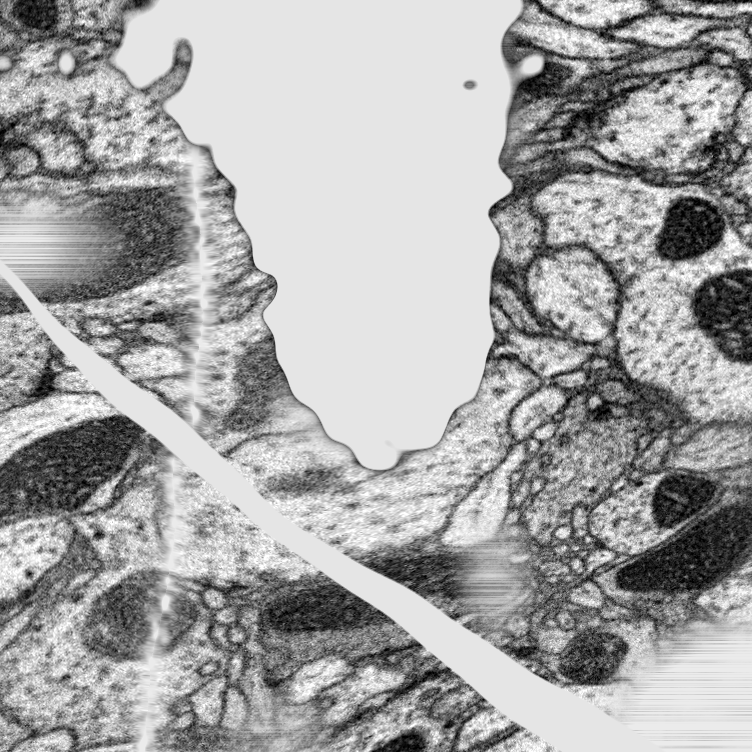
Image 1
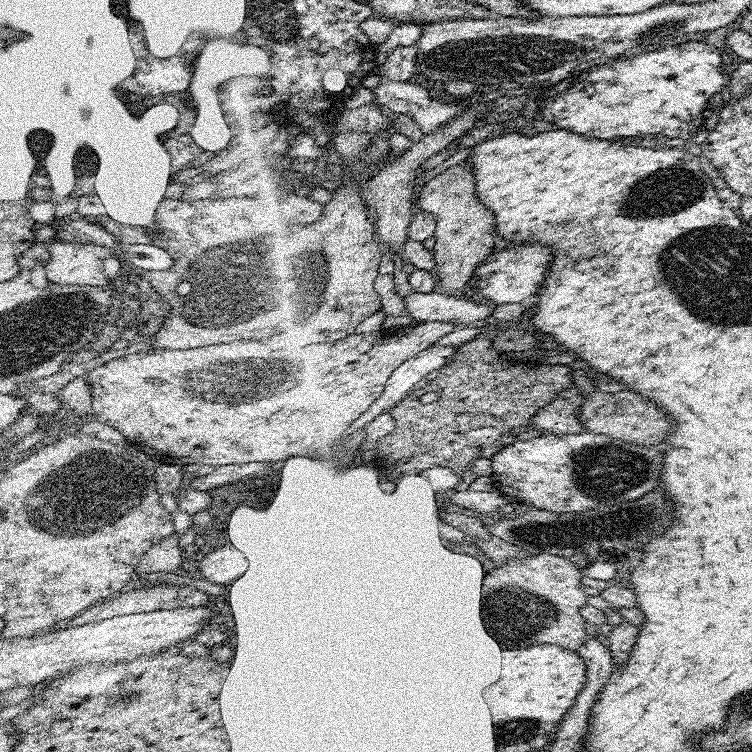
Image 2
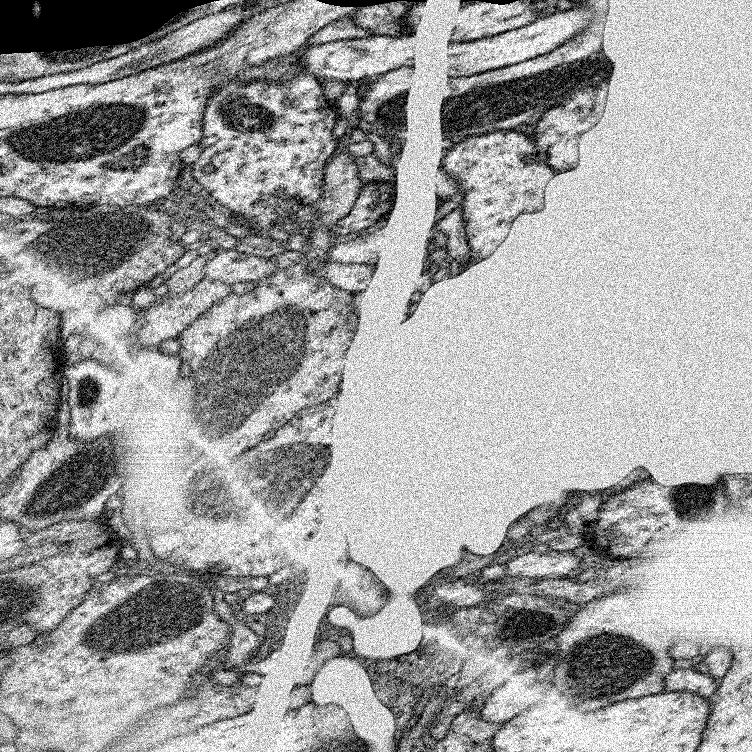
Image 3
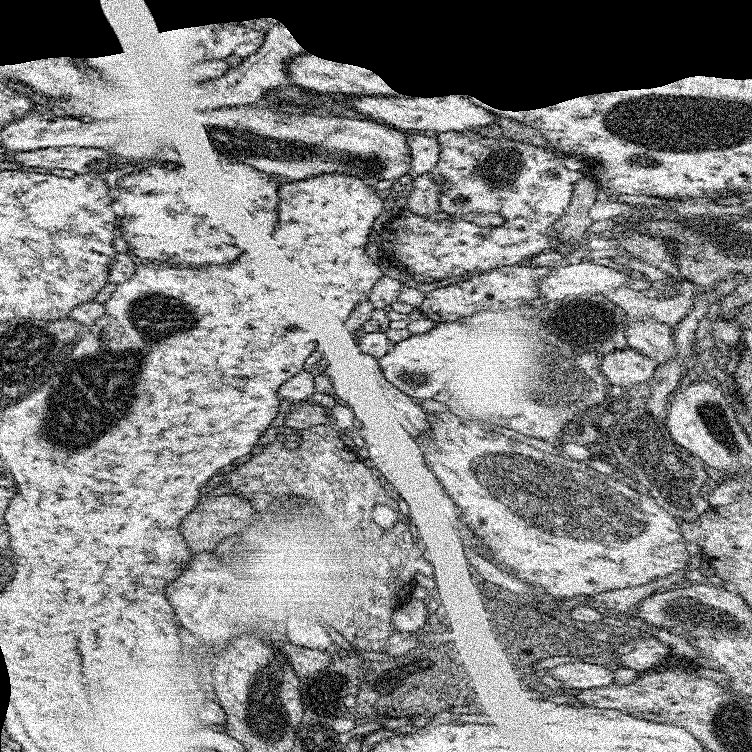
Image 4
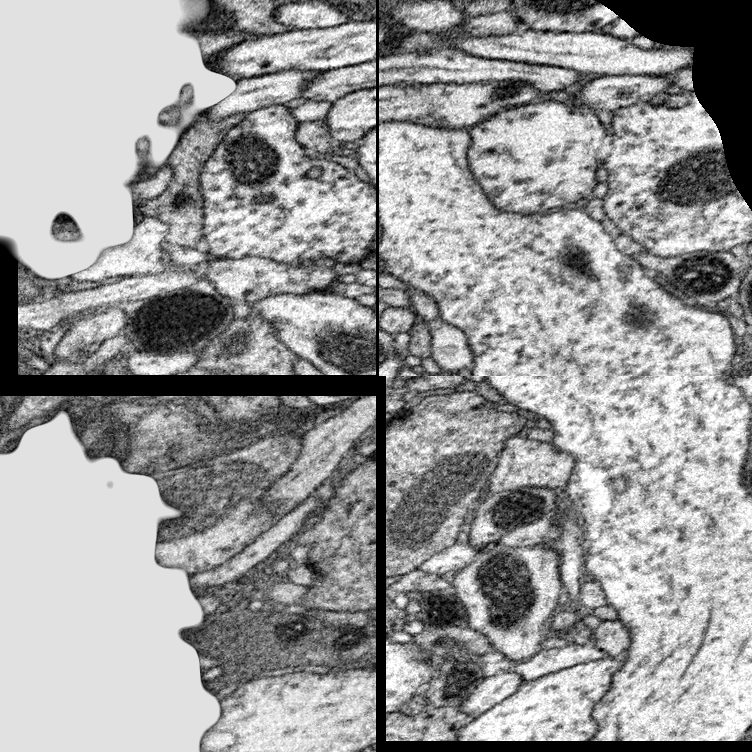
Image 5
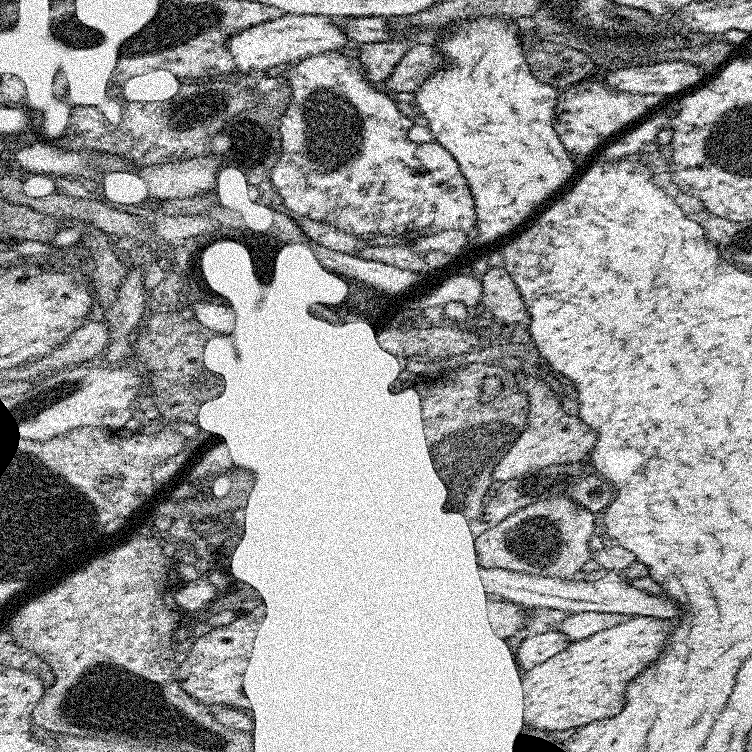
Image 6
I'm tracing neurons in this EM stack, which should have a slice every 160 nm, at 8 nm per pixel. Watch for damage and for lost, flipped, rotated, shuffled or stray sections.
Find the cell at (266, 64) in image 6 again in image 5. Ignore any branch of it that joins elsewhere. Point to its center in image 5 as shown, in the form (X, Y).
(249, 94)

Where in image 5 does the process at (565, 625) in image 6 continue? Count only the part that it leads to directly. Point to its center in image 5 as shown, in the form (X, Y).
(549, 660)

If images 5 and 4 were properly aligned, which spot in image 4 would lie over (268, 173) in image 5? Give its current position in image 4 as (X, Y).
(481, 198)

